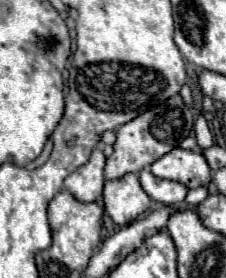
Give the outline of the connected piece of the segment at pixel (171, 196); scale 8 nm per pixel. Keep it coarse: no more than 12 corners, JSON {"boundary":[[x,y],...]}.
{"boundary":[[140,172],[144,192],[166,206],[182,204],[188,188]]}

